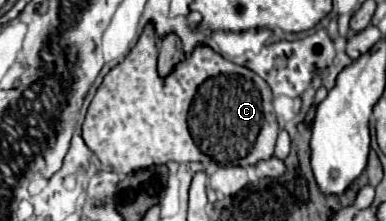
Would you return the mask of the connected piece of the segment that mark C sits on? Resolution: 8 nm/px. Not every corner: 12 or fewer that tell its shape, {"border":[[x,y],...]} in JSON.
{"border":[[147,24],[85,144],[119,176],[273,156],[261,76],[199,44],[163,78]]}

